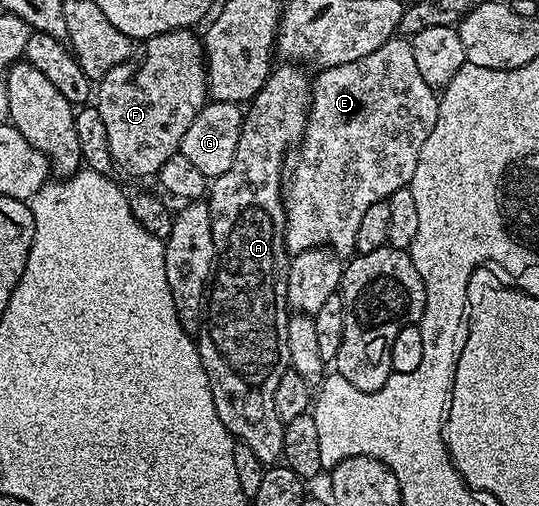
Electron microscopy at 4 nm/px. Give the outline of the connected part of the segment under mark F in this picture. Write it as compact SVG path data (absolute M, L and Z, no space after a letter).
M172 28L164 34L156 34L149 36L141 45L142 57L138 60L138 65L134 68L134 73L130 76L129 63L120 66L112 66L112 70L108 70L108 74L103 76L96 84L96 107L100 118L104 122L104 130L108 134L108 146L110 147L110 159L115 165L118 164L126 172L131 172L134 176L150 176L157 177L160 166L164 166L164 162L168 162L168 158L172 158L179 151L182 139L184 138L184 130L188 130L188 126L192 126L192 122L196 118L196 114L208 102L208 73L206 71L206 58L204 55L204 44L194 30L190 28Z

